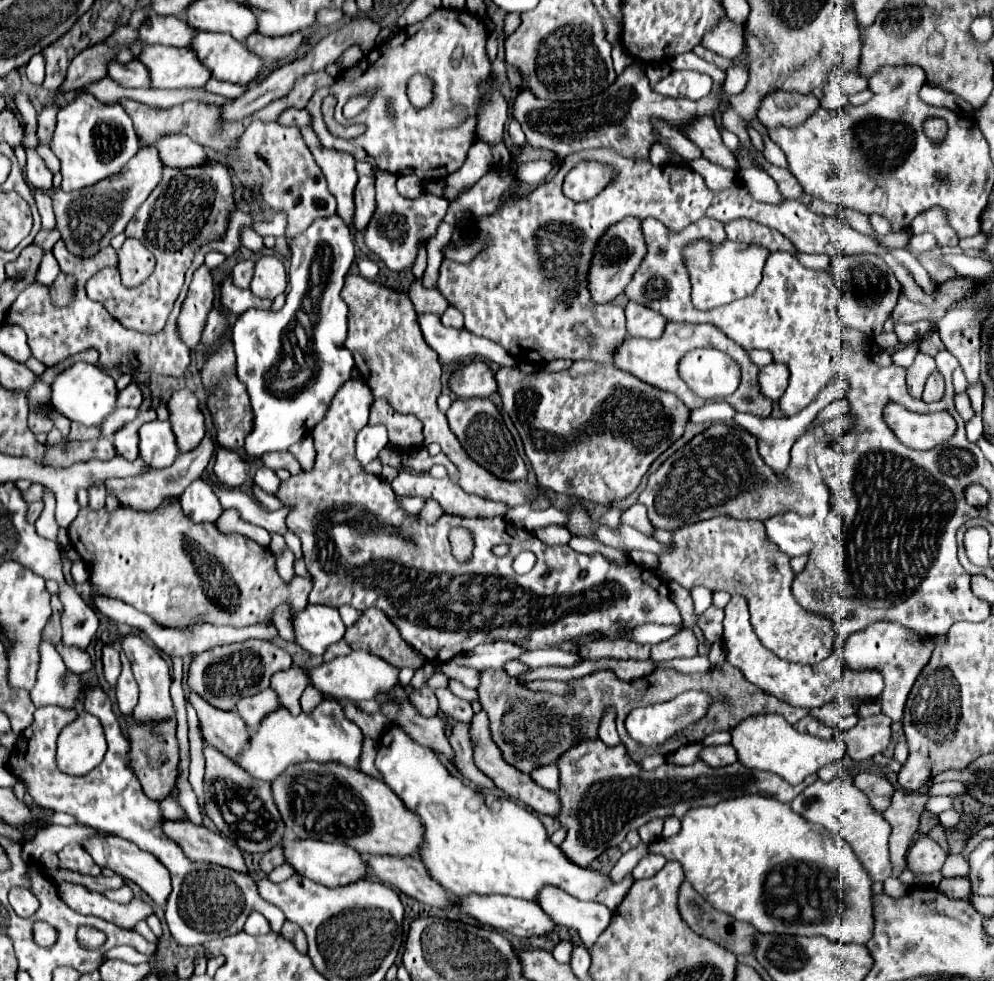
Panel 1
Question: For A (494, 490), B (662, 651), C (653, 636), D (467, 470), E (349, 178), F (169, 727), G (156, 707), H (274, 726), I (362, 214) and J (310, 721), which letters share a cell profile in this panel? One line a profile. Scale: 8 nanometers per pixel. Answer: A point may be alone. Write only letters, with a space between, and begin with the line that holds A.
A D
B
C
E
F
G
H J
I

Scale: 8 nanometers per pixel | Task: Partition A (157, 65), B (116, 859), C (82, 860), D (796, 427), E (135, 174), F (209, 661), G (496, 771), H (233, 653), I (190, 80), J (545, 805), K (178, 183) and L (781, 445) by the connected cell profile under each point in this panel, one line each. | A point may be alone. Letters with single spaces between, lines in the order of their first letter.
A I
B
C
D L
E
F H
G J
K

